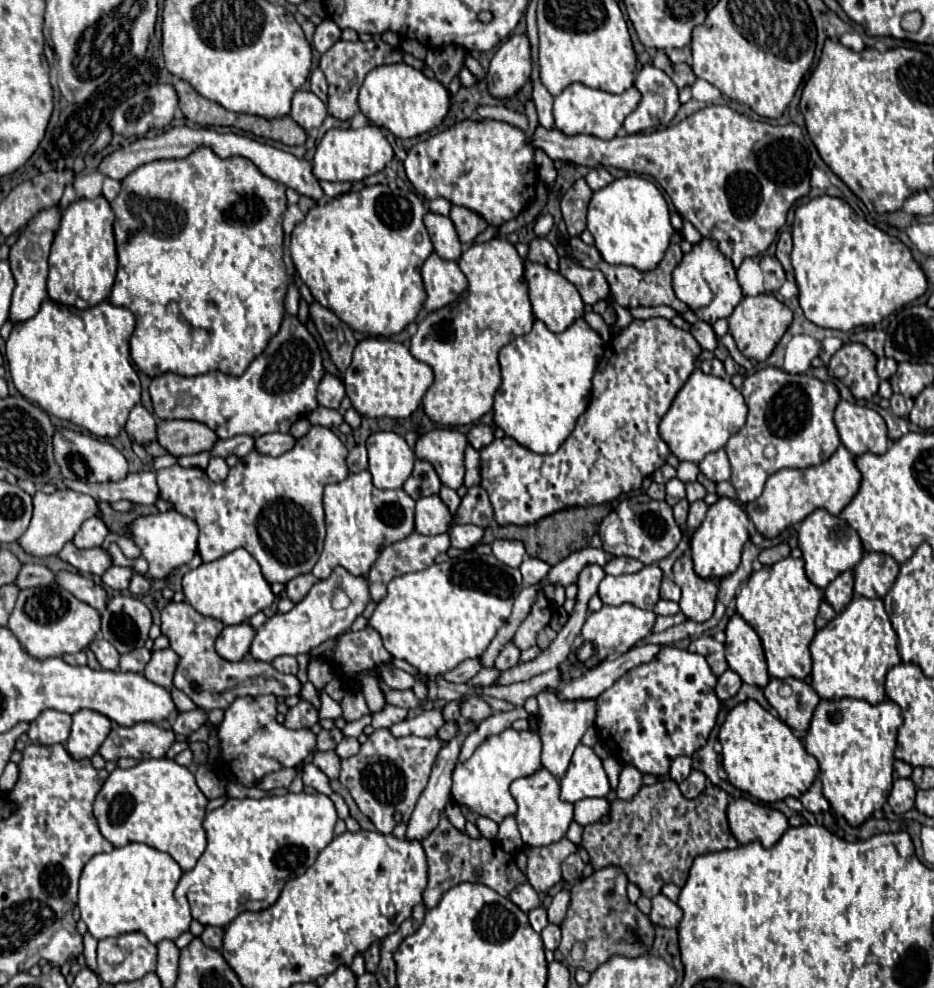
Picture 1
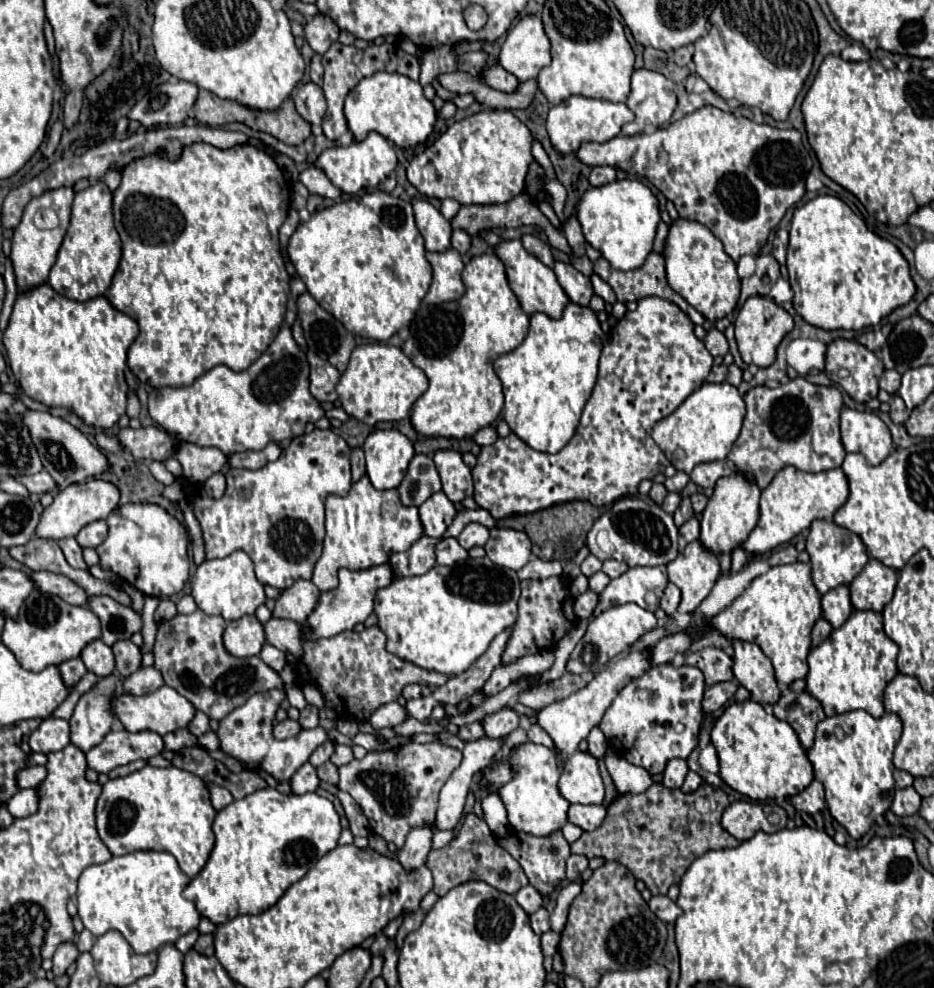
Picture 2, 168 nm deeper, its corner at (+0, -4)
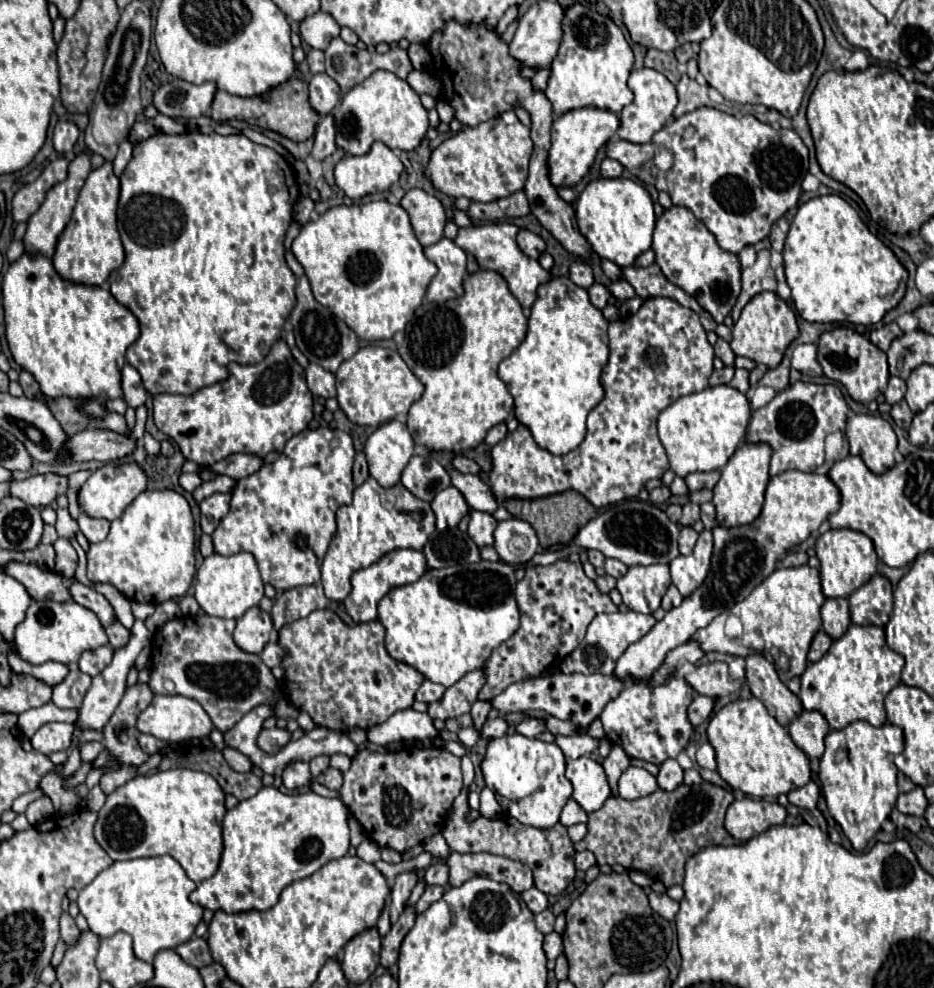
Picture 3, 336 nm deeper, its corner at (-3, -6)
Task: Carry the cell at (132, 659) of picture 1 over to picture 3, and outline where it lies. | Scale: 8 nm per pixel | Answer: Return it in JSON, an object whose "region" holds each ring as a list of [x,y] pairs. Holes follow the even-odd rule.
{"region":[[[116,620],[116,622],[112,622],[110,626],[106,626],[106,634],[108,634],[108,638],[110,638],[110,646],[116,650],[116,648],[120,648],[120,646],[124,646],[126,642],[128,642],[128,636],[130,636],[130,632]]]}

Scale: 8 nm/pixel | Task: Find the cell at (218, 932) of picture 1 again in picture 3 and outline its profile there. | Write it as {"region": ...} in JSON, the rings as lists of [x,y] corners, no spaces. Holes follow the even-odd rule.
{"region":[[[192,938],[186,944],[180,944],[180,948],[176,948],[176,952],[194,968],[204,968],[208,964],[212,964],[212,956],[208,950],[208,944],[204,938]]]}

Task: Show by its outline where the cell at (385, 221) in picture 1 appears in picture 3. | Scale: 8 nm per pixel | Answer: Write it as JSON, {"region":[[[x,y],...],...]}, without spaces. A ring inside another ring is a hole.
{"region":[[[386,200],[326,210],[316,222],[302,226],[292,252],[304,266],[316,300],[368,342],[404,330],[436,274],[436,266],[424,256],[412,232],[408,212]]]}

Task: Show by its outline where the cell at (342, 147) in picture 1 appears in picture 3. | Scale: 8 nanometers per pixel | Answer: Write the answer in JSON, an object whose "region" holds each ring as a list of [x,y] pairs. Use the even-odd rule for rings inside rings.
{"region":[[[374,142],[370,154],[364,156],[344,156],[334,170],[338,188],[352,200],[360,200],[368,194],[386,192],[394,182],[398,182],[404,166],[394,152],[382,144]]]}

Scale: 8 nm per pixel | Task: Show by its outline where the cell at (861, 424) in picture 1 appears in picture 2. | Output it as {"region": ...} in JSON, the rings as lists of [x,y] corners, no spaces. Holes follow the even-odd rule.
{"region":[[[841,410],[841,442],[845,452],[859,452],[871,466],[879,466],[891,452],[889,428],[875,412]]]}

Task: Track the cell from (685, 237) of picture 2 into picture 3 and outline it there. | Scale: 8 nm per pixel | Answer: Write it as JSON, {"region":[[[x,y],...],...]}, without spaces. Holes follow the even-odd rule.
{"region":[[[672,206],[662,212],[662,216],[656,220],[652,250],[656,254],[654,262],[660,266],[662,274],[672,284],[694,296],[696,302],[710,312],[716,322],[722,322],[730,314],[740,294],[740,260],[736,254],[722,250],[710,230],[696,220],[688,208]]]}

